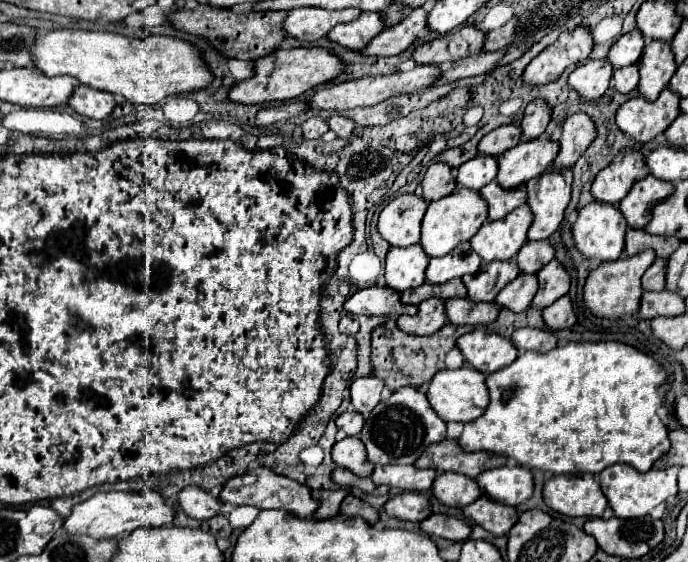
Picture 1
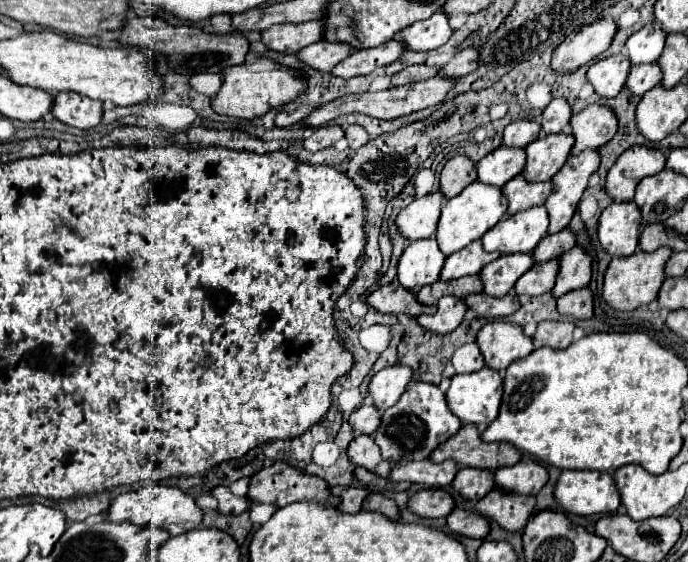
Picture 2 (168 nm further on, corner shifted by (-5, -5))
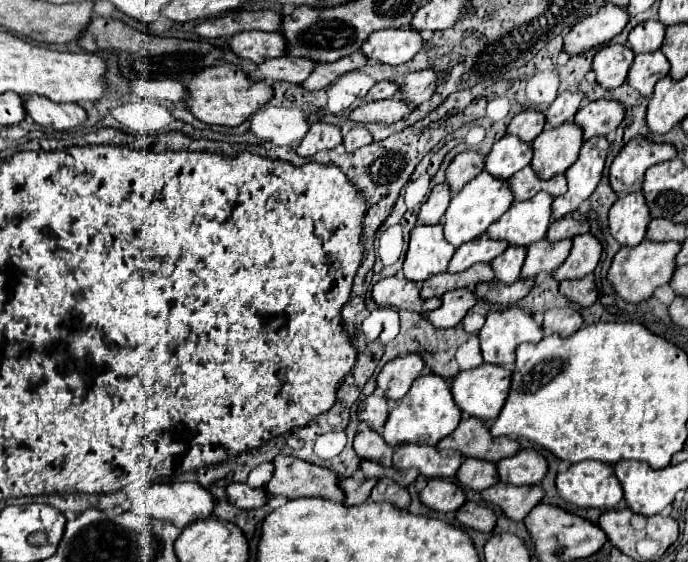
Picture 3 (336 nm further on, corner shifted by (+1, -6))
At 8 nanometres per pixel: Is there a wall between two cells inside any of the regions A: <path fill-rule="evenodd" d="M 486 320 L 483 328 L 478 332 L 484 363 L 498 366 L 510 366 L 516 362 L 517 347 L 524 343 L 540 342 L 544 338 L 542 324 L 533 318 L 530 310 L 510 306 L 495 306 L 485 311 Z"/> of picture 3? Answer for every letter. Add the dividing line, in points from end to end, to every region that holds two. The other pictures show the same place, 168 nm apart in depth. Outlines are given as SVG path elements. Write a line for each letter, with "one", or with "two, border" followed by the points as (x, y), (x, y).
A: one

